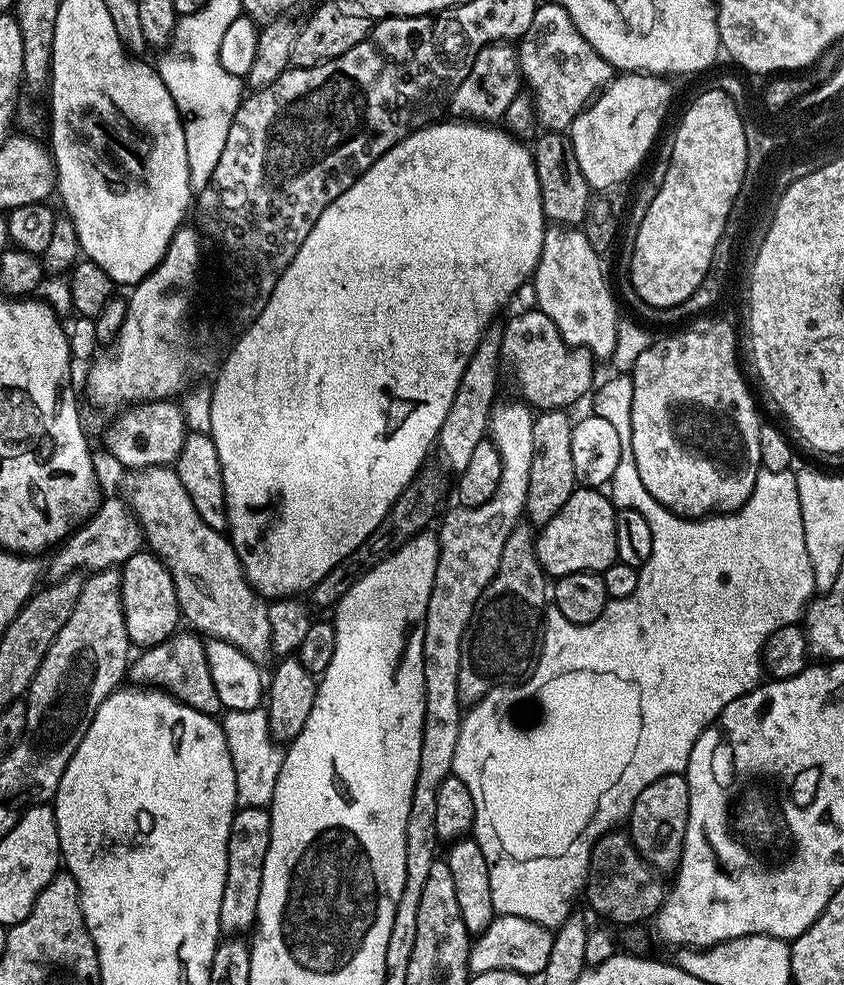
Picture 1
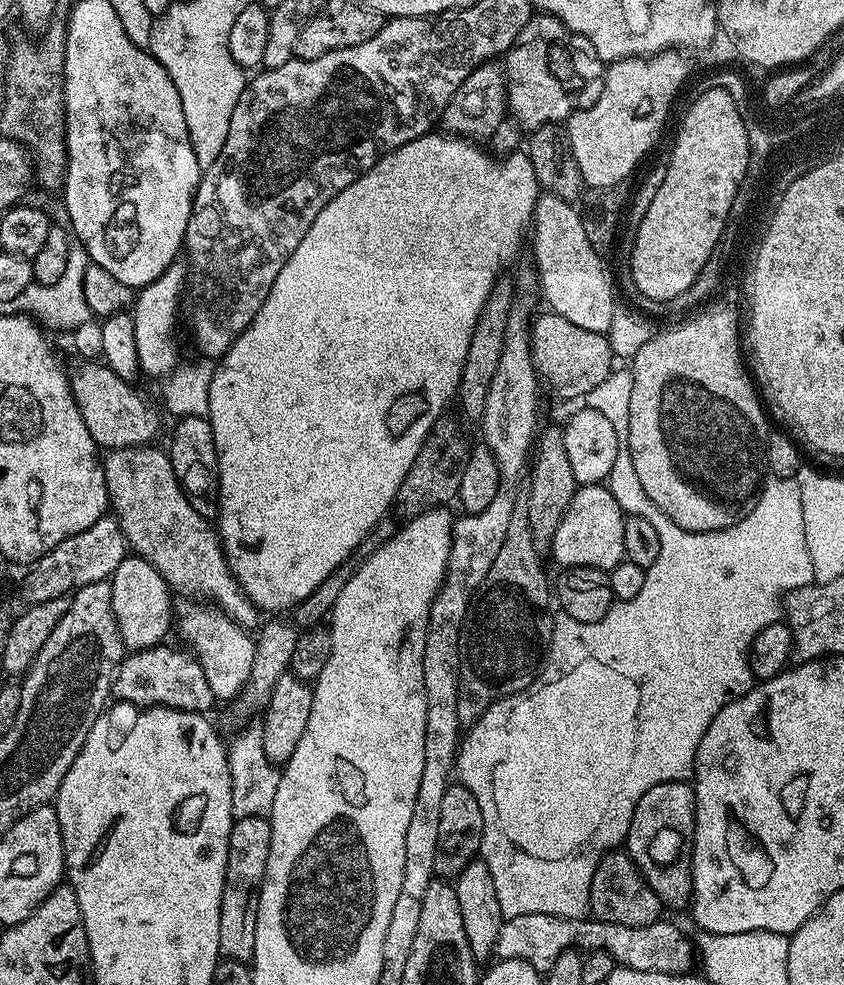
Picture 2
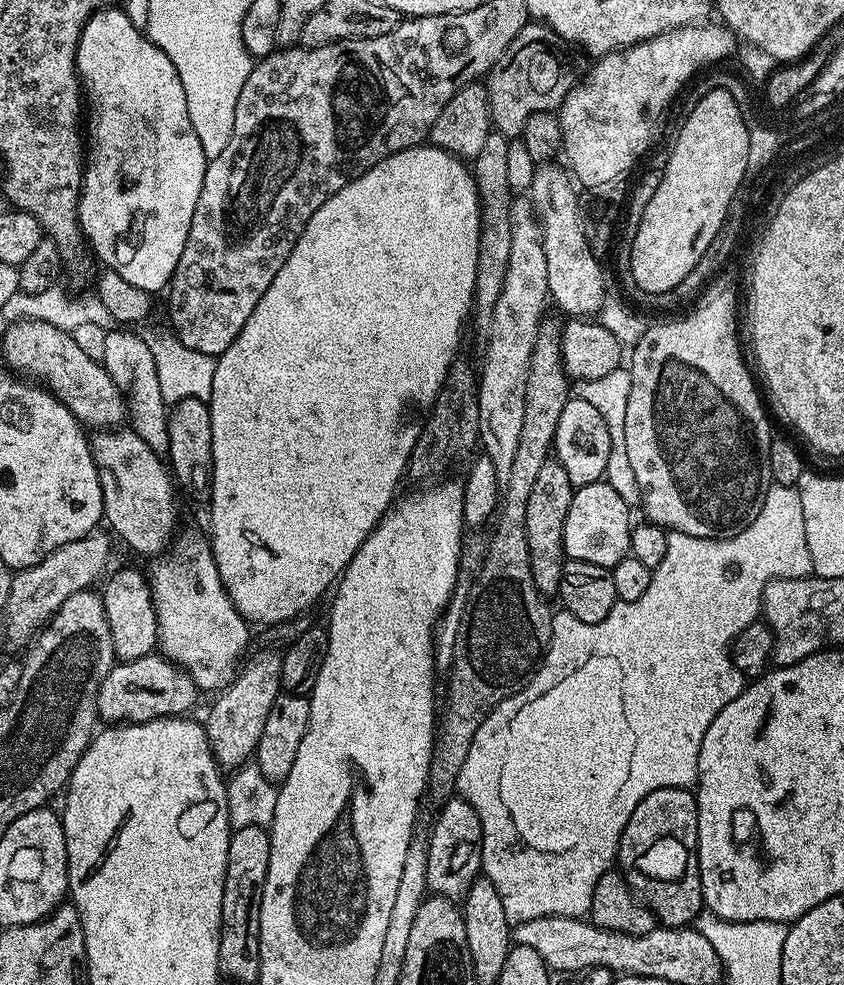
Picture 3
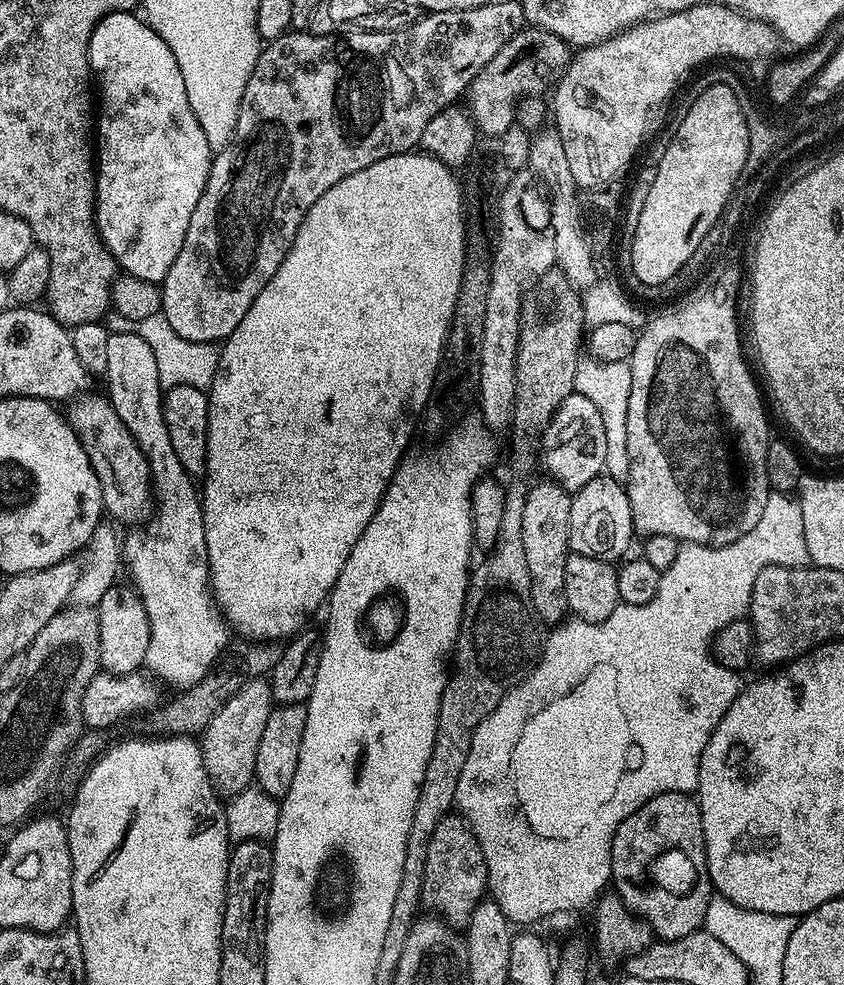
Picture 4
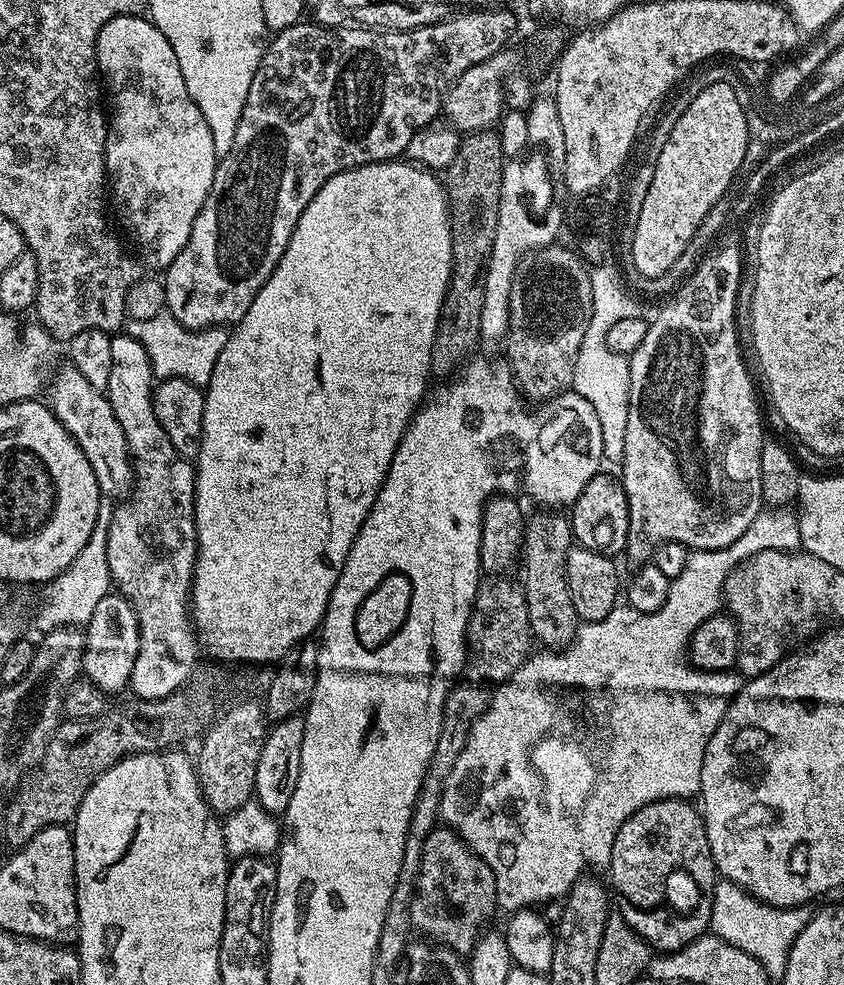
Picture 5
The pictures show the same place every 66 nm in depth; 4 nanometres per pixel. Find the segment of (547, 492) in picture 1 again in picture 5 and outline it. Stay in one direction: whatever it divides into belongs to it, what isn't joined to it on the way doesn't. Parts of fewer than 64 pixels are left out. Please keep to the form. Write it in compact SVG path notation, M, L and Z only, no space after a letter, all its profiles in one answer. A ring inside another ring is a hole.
M536 510L536 513L527 517L524 525L524 547L522 549L522 564L524 560L524 597L526 598L526 610L530 618L532 635L540 640L548 650L559 650L572 643L576 636L578 617L574 610L574 598L570 598L570 582L566 574L566 558L569 548L573 547L574 537L572 526L567 515L560 510Z

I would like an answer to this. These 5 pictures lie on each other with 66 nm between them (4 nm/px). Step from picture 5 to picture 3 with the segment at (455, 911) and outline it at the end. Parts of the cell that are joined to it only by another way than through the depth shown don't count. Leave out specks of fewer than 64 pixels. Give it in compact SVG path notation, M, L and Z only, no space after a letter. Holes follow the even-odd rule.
M456 794L452 799L439 805L432 833L426 836L428 857L426 858L426 882L437 896L459 901L468 893L468 887L481 875L480 843L482 842L482 822L478 812L464 797Z

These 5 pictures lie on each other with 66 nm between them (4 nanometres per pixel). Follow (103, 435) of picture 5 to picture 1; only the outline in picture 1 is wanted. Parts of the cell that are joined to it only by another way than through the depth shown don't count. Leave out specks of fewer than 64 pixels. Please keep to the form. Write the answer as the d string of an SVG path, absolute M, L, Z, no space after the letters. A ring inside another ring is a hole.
M175 467L134 468L123 474L122 499L140 523L147 547L155 552L168 568L174 582L181 617L187 623L189 620L197 633L206 632L207 637L226 640L238 646L238 650L245 652L250 659L264 662L272 652L268 604L265 597L261 596L246 578L231 539L224 532L206 526L206 522L198 518L198 510L194 510L194 502L190 502L190 494L186 494L186 486L182 486L182 478L178 478Z

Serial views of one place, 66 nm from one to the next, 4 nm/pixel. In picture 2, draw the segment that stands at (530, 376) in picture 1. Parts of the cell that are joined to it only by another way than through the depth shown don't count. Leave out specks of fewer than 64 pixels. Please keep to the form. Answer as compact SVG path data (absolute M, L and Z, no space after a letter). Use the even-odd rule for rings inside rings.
M545 311L545 316L540 316L531 321L530 339L532 341L532 366L536 370L537 377L560 400L576 400L587 397L598 382L606 379L614 371L614 355L608 344L608 337L600 332L582 330L582 326L574 326L572 322L566 322L566 318L557 316L555 312Z

